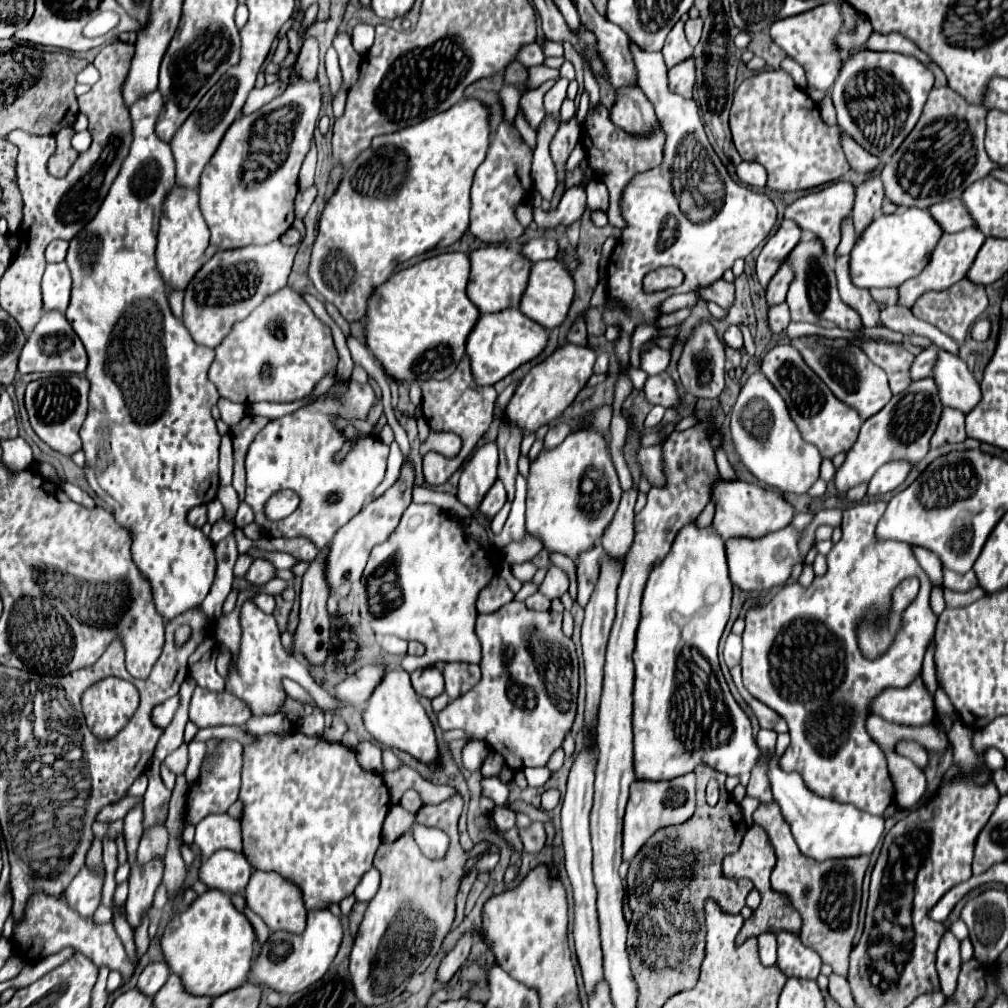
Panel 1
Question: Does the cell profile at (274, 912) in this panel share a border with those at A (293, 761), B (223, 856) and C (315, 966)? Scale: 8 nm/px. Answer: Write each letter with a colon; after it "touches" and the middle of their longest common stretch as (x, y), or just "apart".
A: touches (286, 880)
B: touches (248, 881)
C: touches (294, 932)

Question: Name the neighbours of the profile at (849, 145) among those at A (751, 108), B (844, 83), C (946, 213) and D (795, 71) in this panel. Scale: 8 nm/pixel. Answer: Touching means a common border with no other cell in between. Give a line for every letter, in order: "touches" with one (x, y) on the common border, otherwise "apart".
A: touches (844, 152)
B: touches (862, 147)
C: apart
D: apart

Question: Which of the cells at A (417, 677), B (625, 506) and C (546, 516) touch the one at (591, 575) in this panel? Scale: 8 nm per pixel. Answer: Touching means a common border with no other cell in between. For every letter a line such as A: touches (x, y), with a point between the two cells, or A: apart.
A: apart
B: touches (602, 547)
C: touches (586, 550)

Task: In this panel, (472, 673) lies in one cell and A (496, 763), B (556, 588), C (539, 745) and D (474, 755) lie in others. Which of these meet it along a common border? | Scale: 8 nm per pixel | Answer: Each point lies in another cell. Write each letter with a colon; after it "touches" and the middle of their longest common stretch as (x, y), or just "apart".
A: apart
B: apart
C: touches (472, 687)
D: apart

